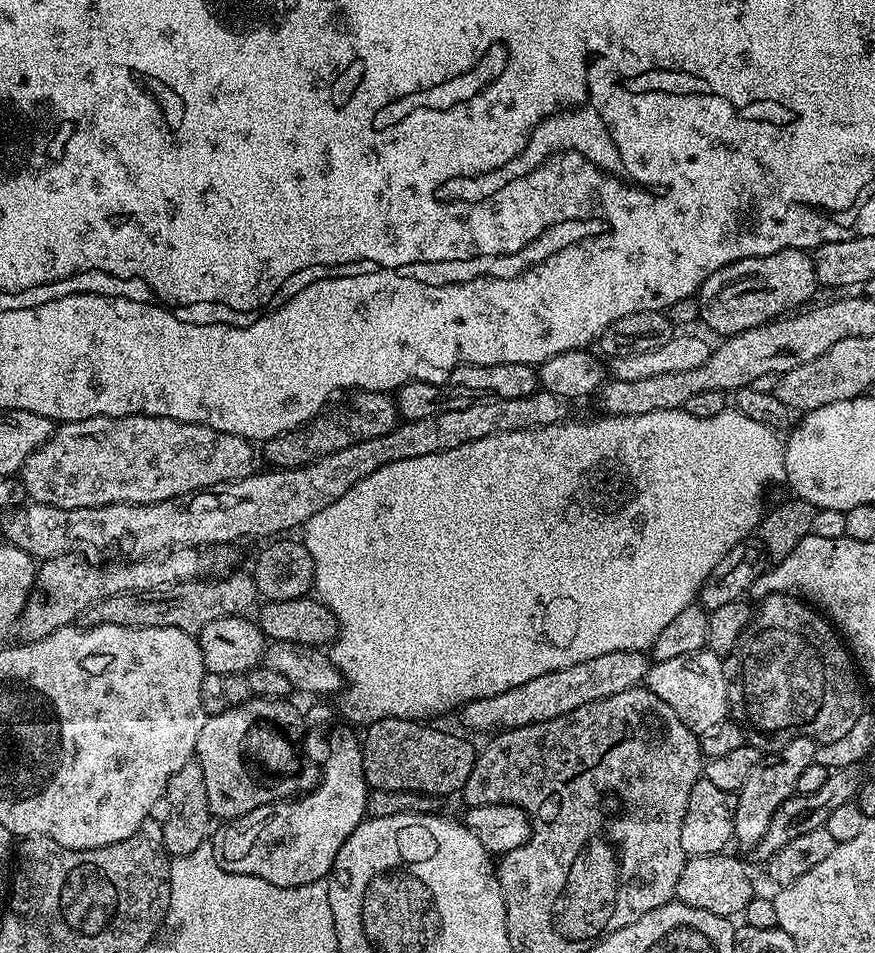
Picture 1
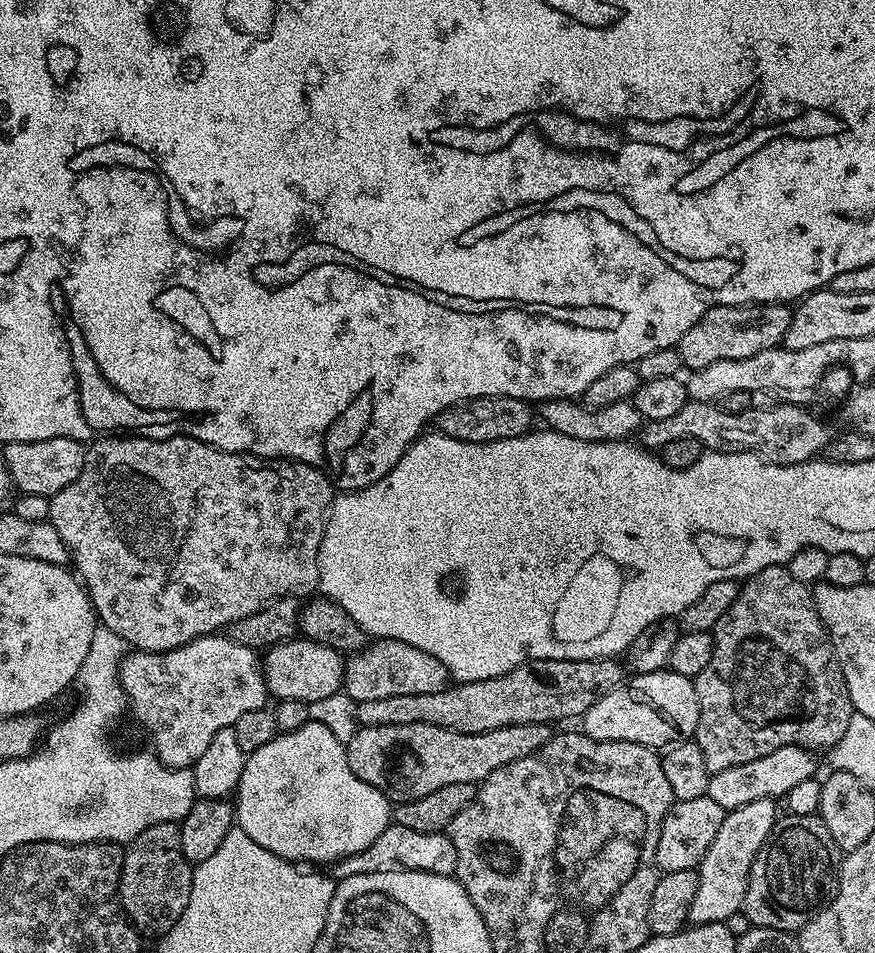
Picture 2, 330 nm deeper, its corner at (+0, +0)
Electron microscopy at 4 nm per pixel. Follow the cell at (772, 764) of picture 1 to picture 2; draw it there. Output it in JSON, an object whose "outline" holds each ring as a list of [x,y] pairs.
{"outline":[[[776,800],[746,802],[746,806],[733,808],[725,815],[722,826],[718,826],[718,834],[714,834],[714,842],[710,842],[710,850],[706,850],[706,858],[702,858],[698,869],[698,894],[694,894],[688,915],[692,924],[722,924],[726,918],[730,918],[730,914],[743,909],[754,858],[762,850],[778,819],[776,806],[778,808]]]}

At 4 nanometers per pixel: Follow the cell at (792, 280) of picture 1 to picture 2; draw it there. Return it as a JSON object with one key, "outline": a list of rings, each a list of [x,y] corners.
{"outline":[[[769,304],[766,310],[760,306],[718,306],[708,308],[686,334],[682,334],[678,351],[685,369],[695,370],[710,366],[710,362],[722,362],[734,358],[750,358],[762,350],[779,348],[790,326],[793,309],[788,304]]]}

